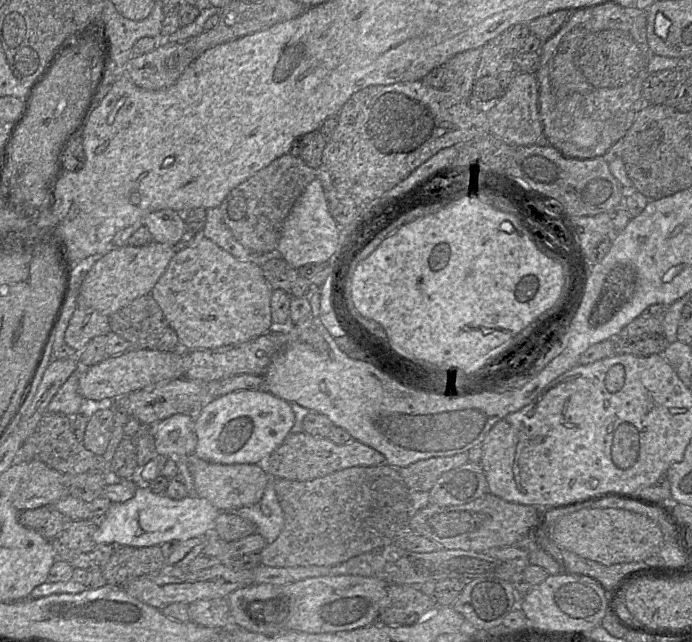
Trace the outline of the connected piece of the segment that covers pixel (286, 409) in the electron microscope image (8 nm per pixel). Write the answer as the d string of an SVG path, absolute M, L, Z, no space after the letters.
M264 389L239 390L219 396L204 405L195 415L197 445L194 455L204 461L217 464L259 464L273 452L290 434L295 415L288 401Z

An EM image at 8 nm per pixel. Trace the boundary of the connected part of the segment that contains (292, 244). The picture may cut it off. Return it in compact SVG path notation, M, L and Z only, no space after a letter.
M316 177L306 186L285 219L276 250L294 269L323 263L338 251L340 234L340 227L328 211L322 184Z

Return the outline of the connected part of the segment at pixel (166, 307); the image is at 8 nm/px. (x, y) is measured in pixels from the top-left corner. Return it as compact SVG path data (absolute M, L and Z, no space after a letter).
M204 237L195 246L175 252L166 271L149 295L162 310L168 326L177 334L180 350L192 351L243 343L271 331L273 329L270 308L272 291L261 267L236 259Z

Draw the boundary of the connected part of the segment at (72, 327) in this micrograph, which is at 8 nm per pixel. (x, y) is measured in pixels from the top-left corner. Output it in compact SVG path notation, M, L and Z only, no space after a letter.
M77 307L64 334L64 343L80 353L97 336L110 332L110 317L91 308Z

